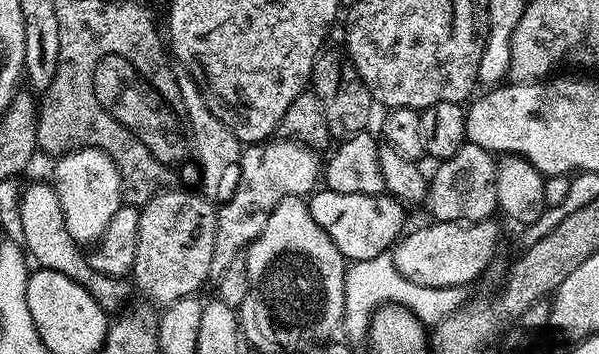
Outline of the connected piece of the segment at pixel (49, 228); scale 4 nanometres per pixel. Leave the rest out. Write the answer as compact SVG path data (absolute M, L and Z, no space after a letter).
M34 182L21 191L20 224L24 224L24 249L31 259L38 261L37 265L44 270L60 272L76 284L80 284L107 312L121 309L124 298L132 291L132 286L126 278L113 278L102 272L96 272L90 266L87 257L80 254L79 245L75 242L64 224L64 212L60 208L58 194L53 185L47 182Z

